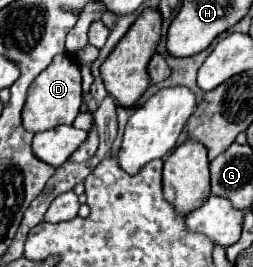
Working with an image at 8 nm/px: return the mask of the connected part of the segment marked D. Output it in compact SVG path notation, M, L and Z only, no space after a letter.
M63 52L53 58L53 62L43 70L35 82L31 84L31 90L27 94L27 102L23 108L23 126L31 132L45 132L51 128L57 128L61 124L73 124L75 116L79 114L81 106L81 70L75 64L75 60Z

